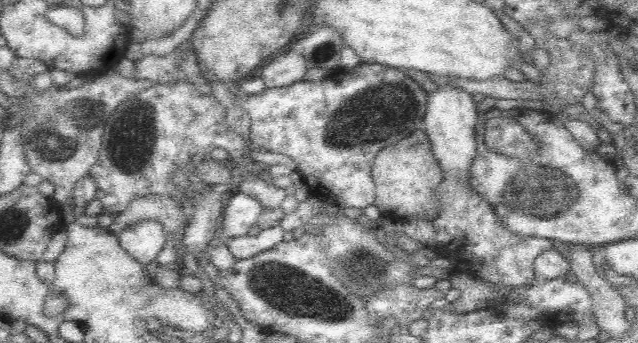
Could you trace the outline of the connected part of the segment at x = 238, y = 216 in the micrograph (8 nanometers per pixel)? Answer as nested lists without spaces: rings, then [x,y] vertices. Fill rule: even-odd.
[[[232,192],[223,213],[222,228],[219,235],[233,238],[248,235],[256,226],[264,207],[258,199],[242,192]]]

